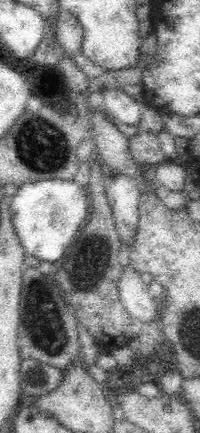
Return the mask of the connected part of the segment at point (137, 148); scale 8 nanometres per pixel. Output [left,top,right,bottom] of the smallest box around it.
[128,127,165,167]

